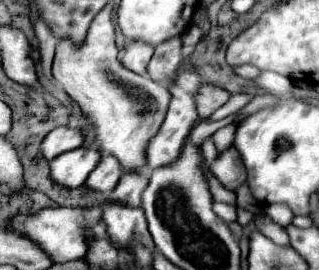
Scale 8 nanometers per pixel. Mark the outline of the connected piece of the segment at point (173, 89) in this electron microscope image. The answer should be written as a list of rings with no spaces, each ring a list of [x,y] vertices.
[[[186,65],[186,69],[168,87],[172,101],[170,101],[166,119],[164,119],[162,127],[158,129],[158,133],[146,145],[146,167],[148,169],[156,169],[158,165],[170,165],[170,161],[174,161],[174,157],[178,155],[178,149],[182,149],[182,141],[186,141],[186,133],[190,133],[190,125],[194,123],[194,115],[198,115],[196,101],[194,101],[198,87],[200,87],[200,77],[192,71],[190,65]]]

